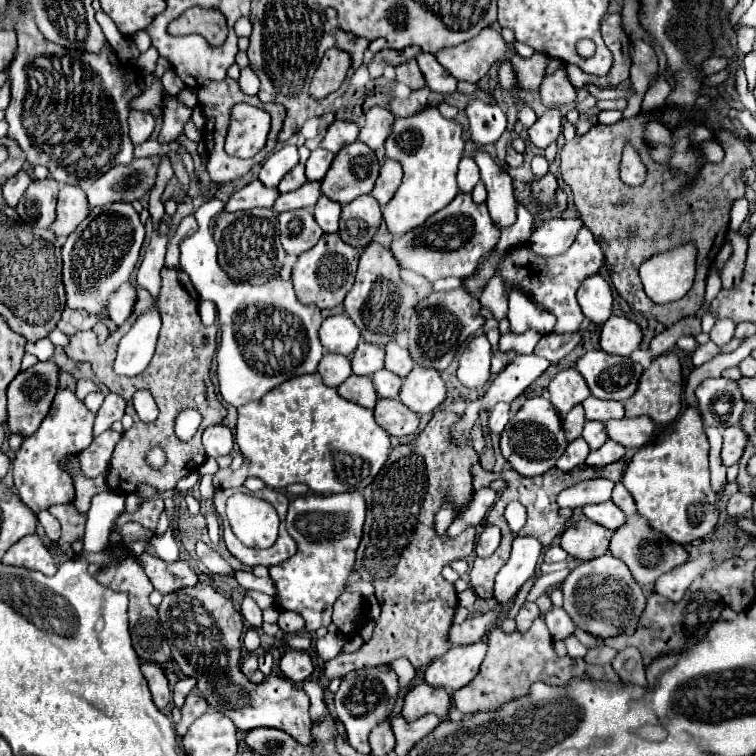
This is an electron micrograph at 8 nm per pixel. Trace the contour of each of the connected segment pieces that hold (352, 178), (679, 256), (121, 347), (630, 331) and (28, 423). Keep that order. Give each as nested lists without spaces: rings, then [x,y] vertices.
[[[356,140],[344,146],[322,180],[322,194],[338,204],[350,204],[362,194],[370,194],[380,172],[378,158],[364,142]]]
[[[684,242],[644,260],[640,279],[648,297],[656,304],[668,304],[682,298],[694,282],[696,254],[696,244]]]
[[[156,308],[142,314],[118,344],[114,372],[120,376],[136,376],[150,364],[160,332],[160,314]]]
[[[610,316],[602,324],[600,348],[608,354],[630,356],[642,342],[642,330],[626,316]]]
[[[38,362],[32,368],[18,372],[8,386],[8,428],[14,434],[32,436],[46,418],[52,400],[58,392],[58,368],[52,362]]]

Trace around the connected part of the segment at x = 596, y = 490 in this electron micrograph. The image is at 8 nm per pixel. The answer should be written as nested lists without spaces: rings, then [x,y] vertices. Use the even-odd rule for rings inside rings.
[[[606,478],[586,480],[586,482],[580,482],[564,492],[560,492],[558,504],[560,504],[560,508],[572,508],[572,510],[584,508],[584,504],[600,504],[600,502],[610,500],[612,488],[614,488],[614,482],[606,480]]]

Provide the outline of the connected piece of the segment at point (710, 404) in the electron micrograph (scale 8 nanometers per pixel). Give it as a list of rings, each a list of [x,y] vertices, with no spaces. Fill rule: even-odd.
[[[708,378],[704,380],[698,388],[696,388],[696,398],[698,398],[698,406],[700,406],[700,412],[704,416],[704,422],[708,426],[722,426],[722,428],[728,428],[728,426],[736,426],[740,416],[742,416],[742,410],[744,410],[744,398],[738,390],[738,382],[734,380],[728,380],[728,378]],[[722,400],[722,402],[730,402],[730,410],[722,416],[718,416],[714,412],[714,404]]]

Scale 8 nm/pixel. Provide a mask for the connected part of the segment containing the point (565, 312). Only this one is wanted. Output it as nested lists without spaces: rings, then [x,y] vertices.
[[[582,226],[574,244],[562,256],[542,258],[530,250],[530,244],[522,244],[502,256],[498,272],[502,272],[502,276],[508,280],[508,292],[512,288],[518,288],[532,300],[538,300],[544,306],[548,306],[550,312],[558,318],[554,332],[560,334],[560,332],[576,332],[580,322],[584,320],[584,314],[576,302],[576,290],[588,274],[596,274],[600,270],[602,262],[604,262],[604,254],[602,254],[598,242],[594,240],[592,232],[586,226]]]

